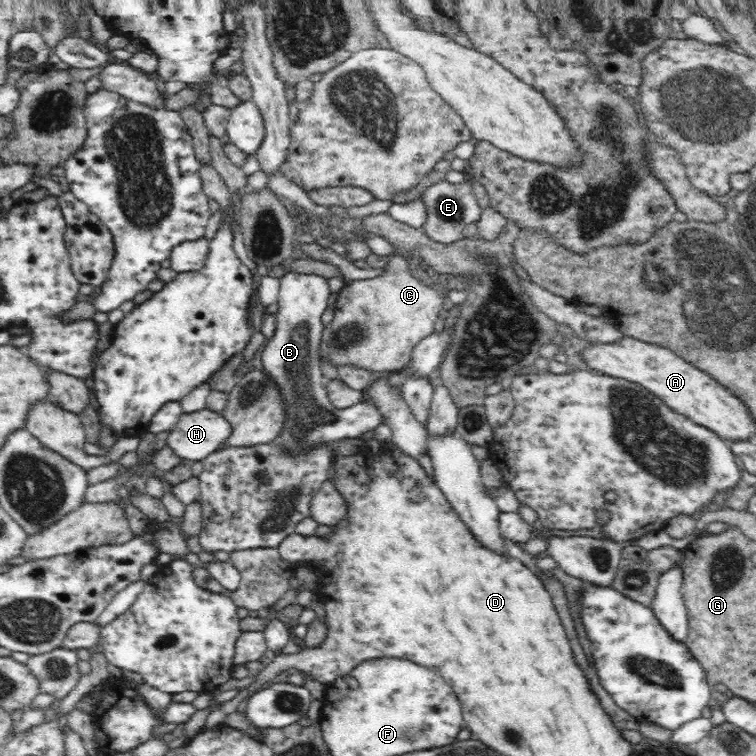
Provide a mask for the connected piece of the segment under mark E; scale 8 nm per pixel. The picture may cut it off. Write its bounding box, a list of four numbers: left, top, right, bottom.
[420,180,482,244]

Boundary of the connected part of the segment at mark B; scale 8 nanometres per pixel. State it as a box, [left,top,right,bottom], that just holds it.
[261,272,385,446]

